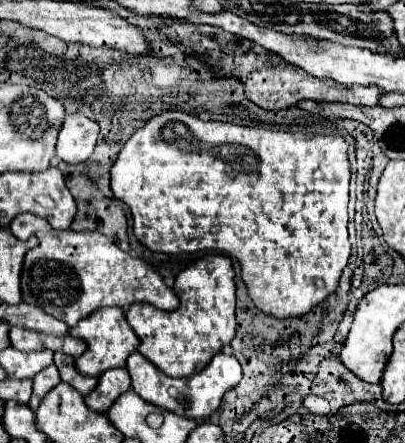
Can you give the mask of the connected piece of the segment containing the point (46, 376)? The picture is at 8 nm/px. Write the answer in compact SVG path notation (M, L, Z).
M50 364L48 368L44 368L42 372L38 372L34 376L34 392L32 392L32 398L30 398L30 408L36 410L40 400L56 386L60 384L60 374L58 374L58 368L54 364Z

